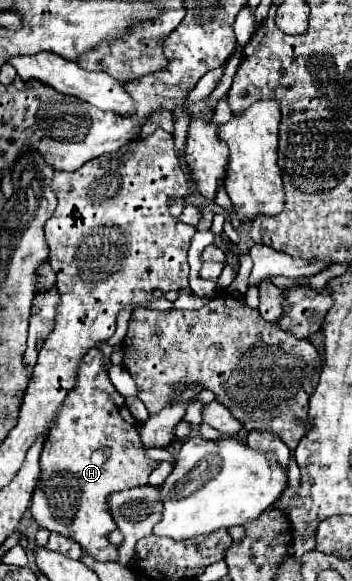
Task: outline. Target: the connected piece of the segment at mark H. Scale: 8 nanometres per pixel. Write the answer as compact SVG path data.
M98 347L90 349L78 371L78 387L66 397L56 427L44 441L40 481L30 507L32 519L40 529L80 543L82 551L96 561L118 561L116 547L108 541L108 535L116 529L108 495L148 483L158 461L150 459L144 449L140 423L110 383L102 351Z

